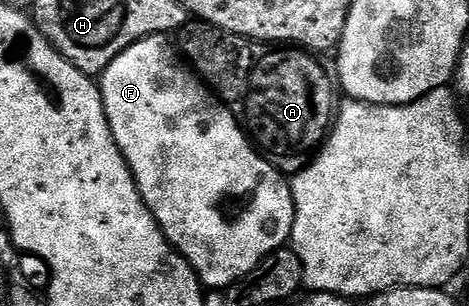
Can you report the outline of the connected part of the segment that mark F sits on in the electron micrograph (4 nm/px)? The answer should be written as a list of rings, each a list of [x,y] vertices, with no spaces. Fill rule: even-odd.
[[[155,36],[142,38],[129,48],[125,48],[125,52],[118,54],[109,64],[109,68],[101,75],[103,107],[107,113],[115,142],[118,144],[120,152],[123,153],[127,165],[131,167],[131,177],[135,179],[143,203],[147,205],[149,212],[157,220],[159,229],[167,237],[167,241],[195,269],[195,274],[204,287],[226,288],[233,285],[241,276],[248,274],[253,268],[257,268],[257,264],[262,258],[269,256],[274,250],[282,250],[288,245],[295,219],[295,201],[291,195],[288,179],[276,170],[266,157],[261,156],[260,151],[247,137],[243,127],[239,125],[238,120],[232,116],[231,111],[223,105],[222,101],[186,65],[179,66],[180,59],[177,54],[176,58],[167,40],[160,40]]]

